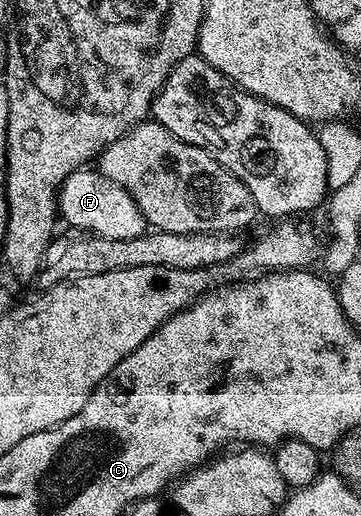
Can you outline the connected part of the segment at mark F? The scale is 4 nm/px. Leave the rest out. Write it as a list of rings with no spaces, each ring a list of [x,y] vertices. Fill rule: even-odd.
[[[86,166],[73,172],[63,181],[59,189],[59,216],[66,220],[69,228],[78,228],[81,232],[92,232],[94,236],[126,240],[136,236],[144,236],[147,225],[139,206],[135,206],[135,198],[127,194],[115,182],[111,182],[100,171]]]

